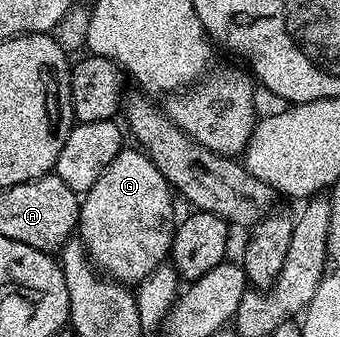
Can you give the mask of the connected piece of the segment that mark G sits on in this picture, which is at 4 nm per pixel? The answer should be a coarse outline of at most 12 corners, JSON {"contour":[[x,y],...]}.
{"contour":[[122,147],[84,193],[80,235],[129,286],[166,263],[175,192]]}

